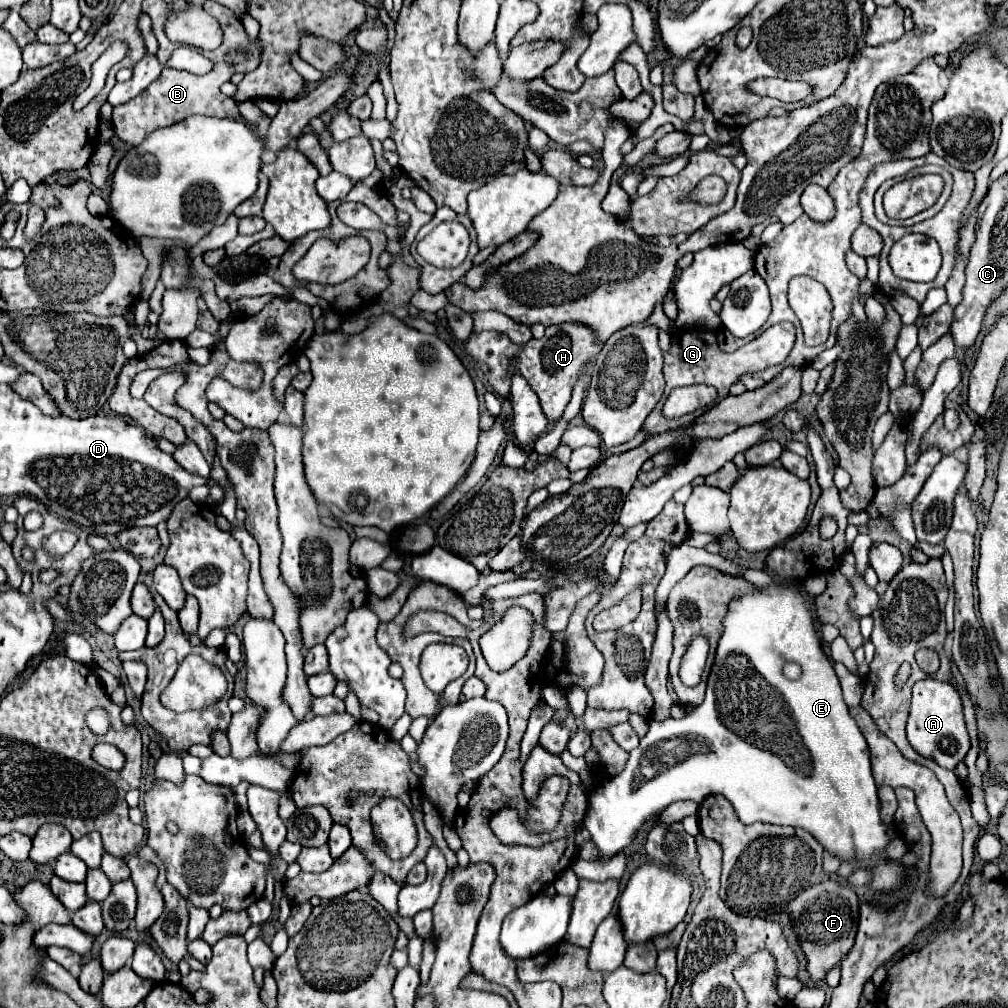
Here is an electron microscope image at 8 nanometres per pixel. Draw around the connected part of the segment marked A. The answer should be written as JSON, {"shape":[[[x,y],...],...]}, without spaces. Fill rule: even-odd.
{"shape":[[[927,677],[913,685],[907,739],[917,753],[921,753],[927,759],[933,759],[945,769],[955,769],[957,763],[965,759],[967,751],[971,749],[971,741],[965,725],[961,697],[949,683]]]}

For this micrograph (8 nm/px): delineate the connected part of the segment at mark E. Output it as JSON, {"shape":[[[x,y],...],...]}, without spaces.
{"shape":[[[775,581],[769,587],[757,587],[751,593],[743,593],[739,595],[735,601],[731,601],[729,605],[729,613],[725,617],[725,631],[719,639],[719,647],[717,647],[717,657],[715,657],[715,665],[711,669],[709,681],[707,681],[707,697],[705,701],[691,713],[685,713],[685,717],[679,719],[667,719],[667,721],[651,721],[649,731],[645,737],[641,737],[639,747],[633,749],[629,755],[629,761],[625,765],[625,769],[603,781],[589,797],[589,807],[583,819],[583,825],[589,829],[591,833],[591,841],[595,843],[597,849],[597,857],[593,859],[595,863],[607,863],[611,857],[615,857],[617,853],[621,853],[625,847],[631,845],[631,841],[635,839],[637,831],[643,827],[645,821],[649,821],[651,817],[657,817],[663,813],[663,809],[667,805],[671,805],[673,801],[681,801],[681,799],[691,799],[701,803],[705,797],[709,795],[725,795],[731,805],[735,807],[737,817],[743,823],[775,823],[775,825],[791,825],[791,827],[803,827],[807,829],[811,835],[815,835],[815,839],[829,851],[833,853],[837,859],[841,861],[859,861],[863,869],[871,869],[873,871],[873,879],[871,879],[871,889],[873,891],[893,891],[903,883],[903,867],[901,865],[889,865],[889,859],[883,855],[883,849],[887,847],[889,839],[887,839],[887,827],[881,823],[879,817],[879,797],[877,797],[877,785],[871,777],[871,765],[869,765],[869,749],[865,743],[865,737],[861,735],[857,723],[853,717],[849,717],[847,705],[843,701],[841,695],[841,685],[839,679],[833,671],[833,663],[825,657],[823,649],[821,649],[821,641],[813,629],[813,617],[809,611],[809,605],[803,599],[803,591],[801,585],[787,585],[781,581]]]}

